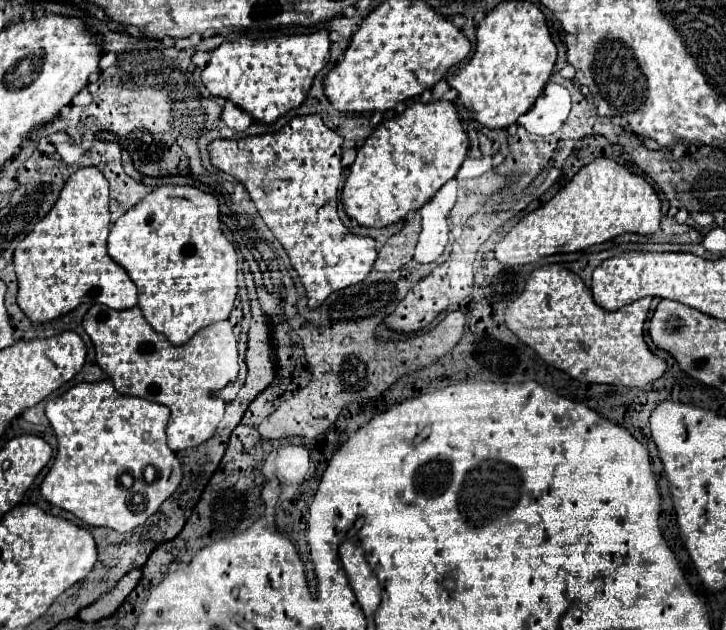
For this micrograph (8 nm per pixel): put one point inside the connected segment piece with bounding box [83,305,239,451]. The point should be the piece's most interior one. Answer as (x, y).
(141, 362)

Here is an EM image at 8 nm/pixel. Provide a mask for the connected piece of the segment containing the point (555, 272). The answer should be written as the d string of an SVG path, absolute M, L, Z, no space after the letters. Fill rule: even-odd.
M543 265L535 269L525 285L525 291L505 309L505 325L529 345L545 363L569 373L577 381L585 383L605 383L605 385L625 385L625 387L645 387L651 381L659 379L667 365L663 359L653 355L643 339L643 325L649 313L651 297L637 299L631 305L621 307L619 311L601 309L593 297L591 289L575 275L573 271L561 265Z

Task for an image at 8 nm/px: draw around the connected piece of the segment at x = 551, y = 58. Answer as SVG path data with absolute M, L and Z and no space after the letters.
M503 1L477 25L477 47L473 57L461 65L457 71L447 75L447 83L459 93L465 107L471 107L475 121L489 129L507 129L517 123L517 119L531 109L535 99L543 93L553 65L555 65L555 43L551 41L545 15L531 1Z

